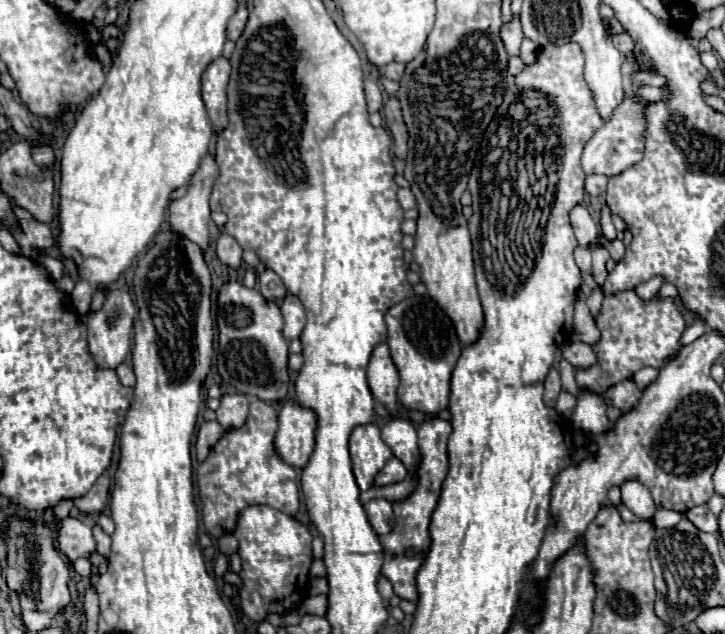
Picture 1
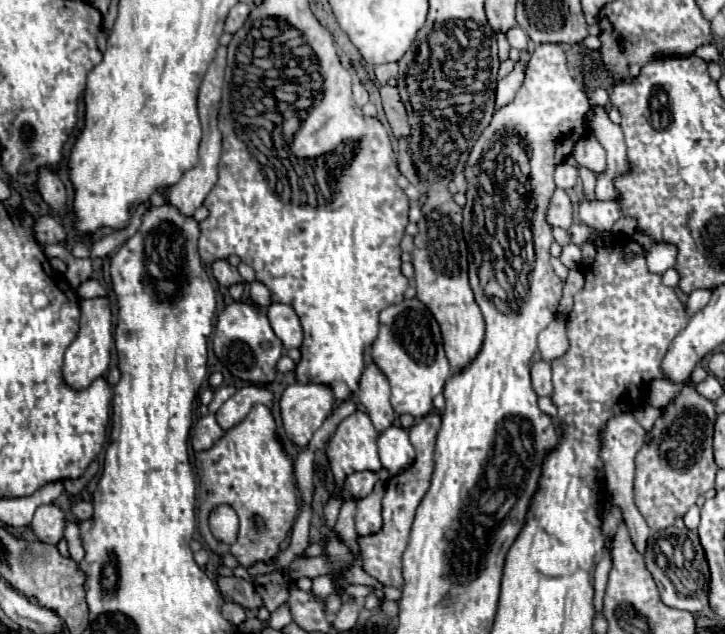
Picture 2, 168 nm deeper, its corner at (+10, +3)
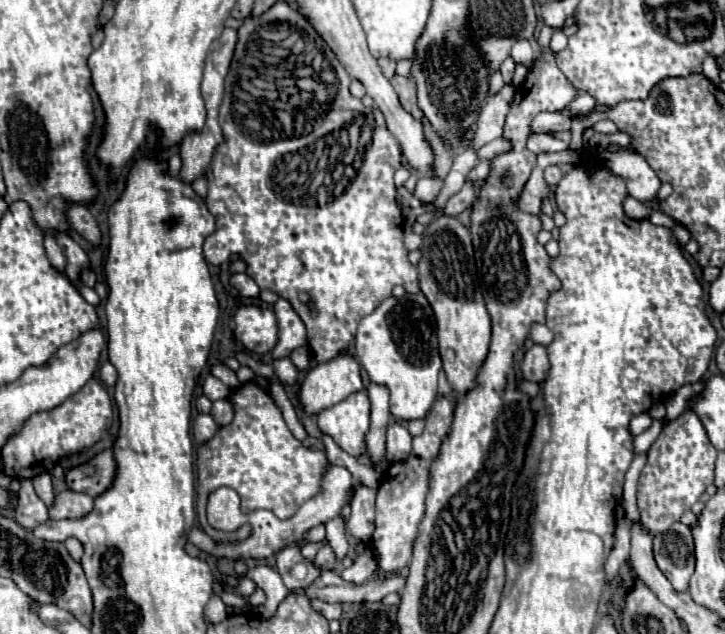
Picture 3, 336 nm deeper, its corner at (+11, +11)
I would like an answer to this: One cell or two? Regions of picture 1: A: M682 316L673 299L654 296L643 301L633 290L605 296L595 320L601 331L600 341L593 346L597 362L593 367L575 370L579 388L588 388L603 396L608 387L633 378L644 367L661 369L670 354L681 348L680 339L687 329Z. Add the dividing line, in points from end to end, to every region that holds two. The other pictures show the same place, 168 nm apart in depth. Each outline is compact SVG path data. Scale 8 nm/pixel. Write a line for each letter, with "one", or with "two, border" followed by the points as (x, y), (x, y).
A: one

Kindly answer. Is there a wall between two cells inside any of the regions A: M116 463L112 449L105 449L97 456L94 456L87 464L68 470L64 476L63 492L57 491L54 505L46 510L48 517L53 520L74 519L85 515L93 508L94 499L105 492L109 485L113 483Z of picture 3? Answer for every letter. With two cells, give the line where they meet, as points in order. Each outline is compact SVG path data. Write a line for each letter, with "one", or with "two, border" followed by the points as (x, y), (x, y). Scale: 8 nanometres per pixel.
A: two, border (66, 487), (87, 493), (93, 499)

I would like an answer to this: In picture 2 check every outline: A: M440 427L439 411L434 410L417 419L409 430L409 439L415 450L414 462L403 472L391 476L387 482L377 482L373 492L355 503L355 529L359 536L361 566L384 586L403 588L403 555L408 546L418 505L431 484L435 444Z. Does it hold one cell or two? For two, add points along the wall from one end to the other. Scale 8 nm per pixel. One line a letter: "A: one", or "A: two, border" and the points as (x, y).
A: two, border (385, 483), (384, 493), (380, 502), (382, 525), (376, 532), (359, 537)

